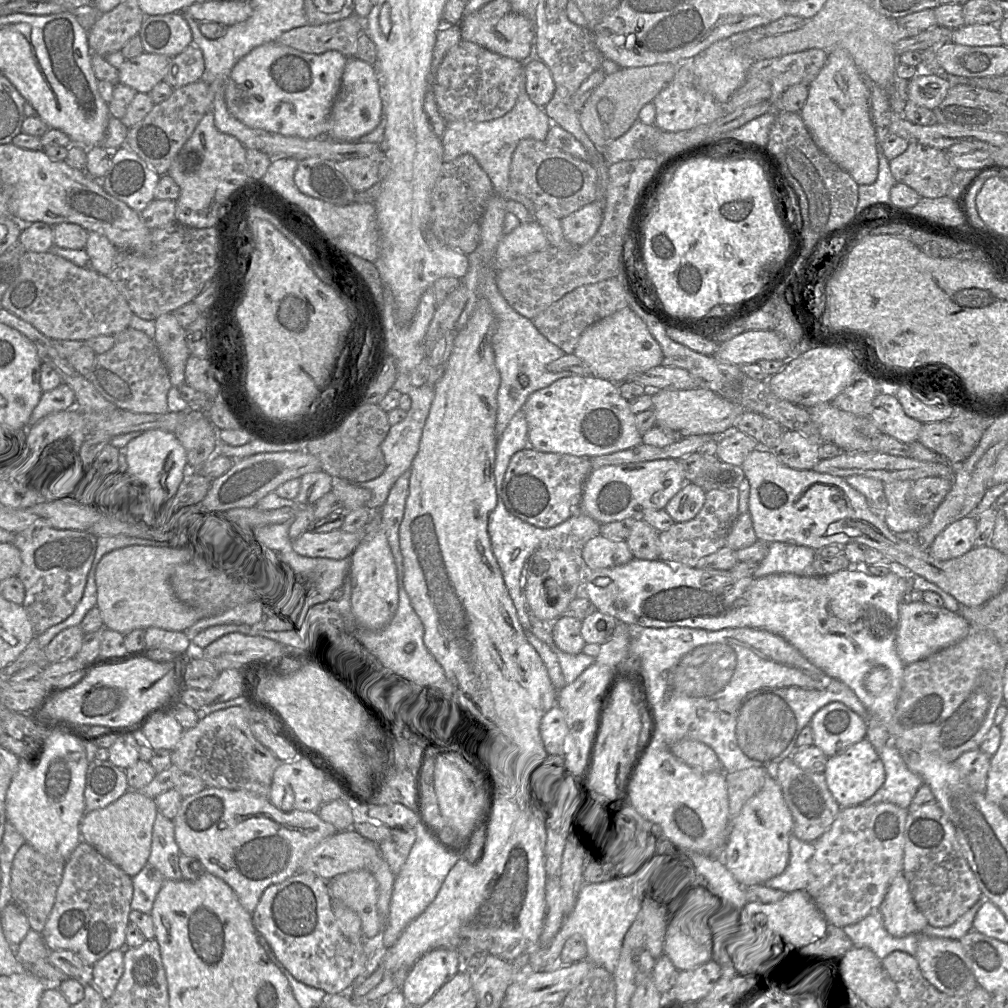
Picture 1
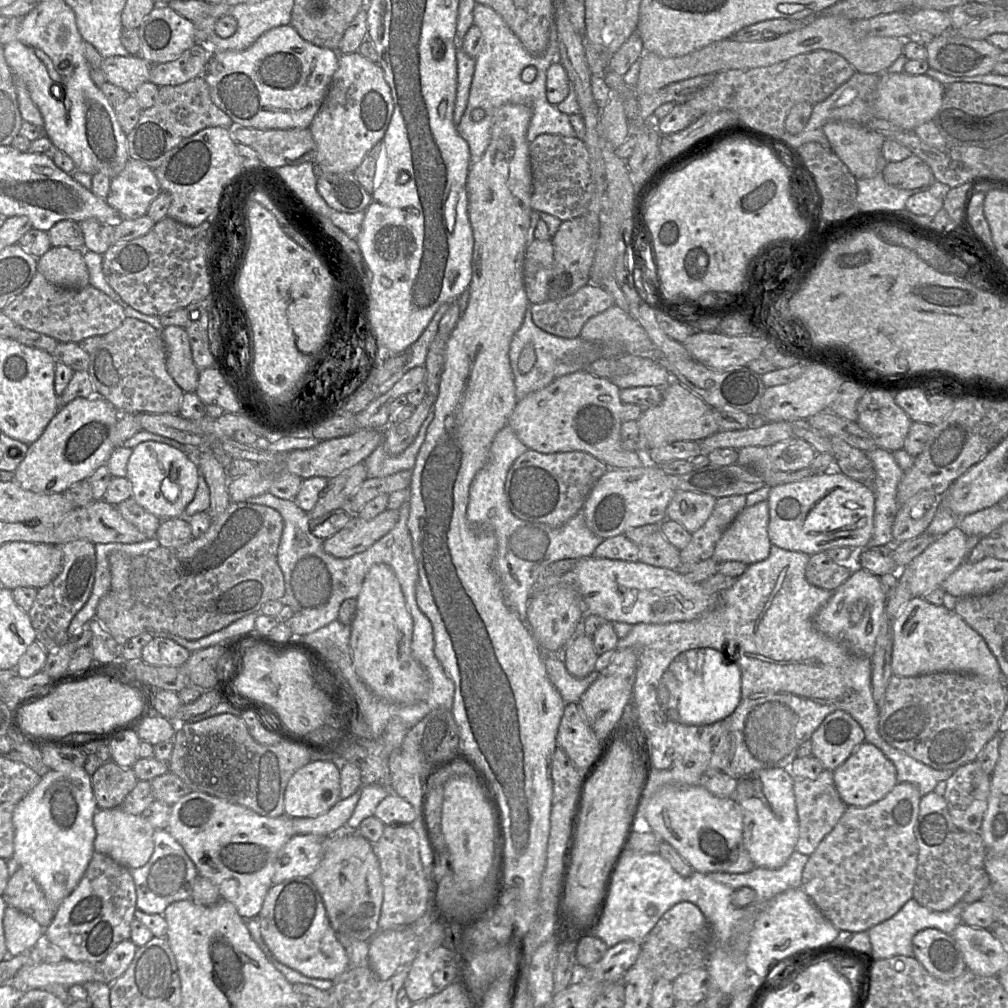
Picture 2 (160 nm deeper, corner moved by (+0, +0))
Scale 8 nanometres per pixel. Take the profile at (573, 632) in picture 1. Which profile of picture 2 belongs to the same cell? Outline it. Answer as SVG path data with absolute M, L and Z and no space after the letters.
M586 634L572 638L562 651L567 670L577 678L584 678L595 670L598 656L592 637Z

